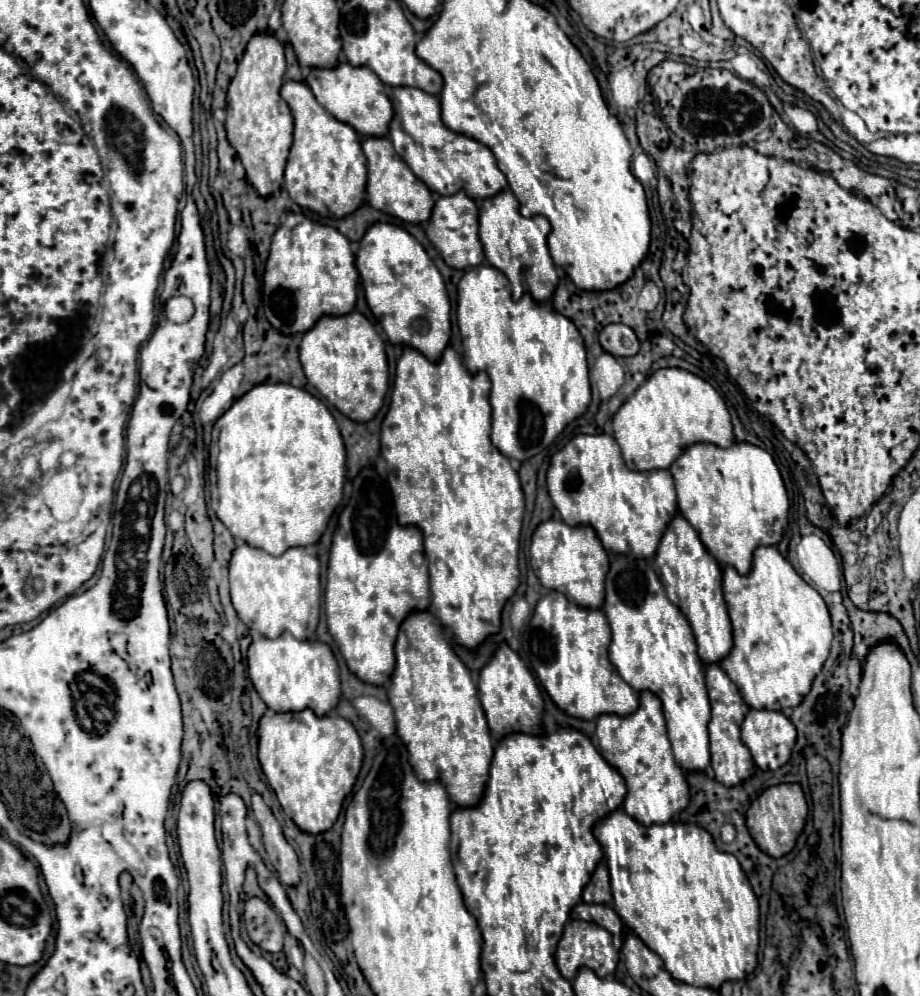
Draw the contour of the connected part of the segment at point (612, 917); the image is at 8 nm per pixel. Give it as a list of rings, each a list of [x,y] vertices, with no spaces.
[[[578,905],[576,907],[578,917],[584,921],[592,921],[604,929],[608,929],[612,935],[620,935],[622,933],[622,921],[618,917],[618,913],[608,907],[608,905]]]

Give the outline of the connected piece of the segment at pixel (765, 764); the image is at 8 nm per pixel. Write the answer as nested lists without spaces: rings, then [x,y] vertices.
[[[750,709],[742,723],[742,741],[762,771],[776,771],[790,759],[796,727],[780,711]]]

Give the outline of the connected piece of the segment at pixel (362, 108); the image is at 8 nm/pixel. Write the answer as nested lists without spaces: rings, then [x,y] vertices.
[[[344,61],[336,69],[312,69],[306,83],[320,105],[332,113],[332,117],[352,125],[360,135],[384,137],[388,133],[388,125],[392,121],[392,103],[388,101],[384,83],[376,77],[376,73],[372,73],[372,69],[352,67]]]

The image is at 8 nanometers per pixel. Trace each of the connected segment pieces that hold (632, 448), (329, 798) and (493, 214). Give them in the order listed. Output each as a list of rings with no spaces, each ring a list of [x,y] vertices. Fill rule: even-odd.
[[[674,367],[658,369],[650,381],[628,397],[614,415],[612,429],[624,463],[632,471],[670,469],[672,461],[694,443],[714,443],[718,447],[734,443],[730,413],[716,389],[704,379]]]
[[[310,709],[300,713],[266,713],[258,727],[258,761],[268,779],[268,785],[274,789],[284,813],[300,827],[304,833],[324,833],[328,831],[340,811],[344,799],[350,795],[360,767],[362,767],[362,741],[354,725],[342,717],[316,717]]]
[[[504,189],[498,195],[482,201],[480,241],[484,245],[485,259],[508,277],[514,297],[530,293],[536,303],[544,303],[552,297],[558,285],[558,275],[548,249],[547,236],[550,230],[550,223],[544,216],[522,217],[518,211],[518,201],[510,189]]]

